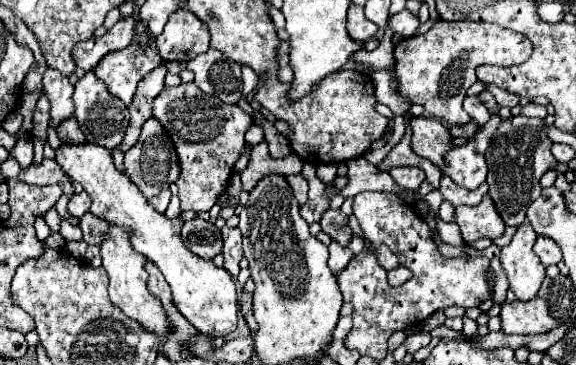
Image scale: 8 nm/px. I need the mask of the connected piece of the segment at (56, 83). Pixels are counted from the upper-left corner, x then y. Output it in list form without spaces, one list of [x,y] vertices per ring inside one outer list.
[[[48,68],[44,74],[44,94],[50,100],[50,126],[56,130],[64,118],[70,118],[74,114],[74,102],[72,102],[72,84],[66,76],[58,74],[56,70]]]

